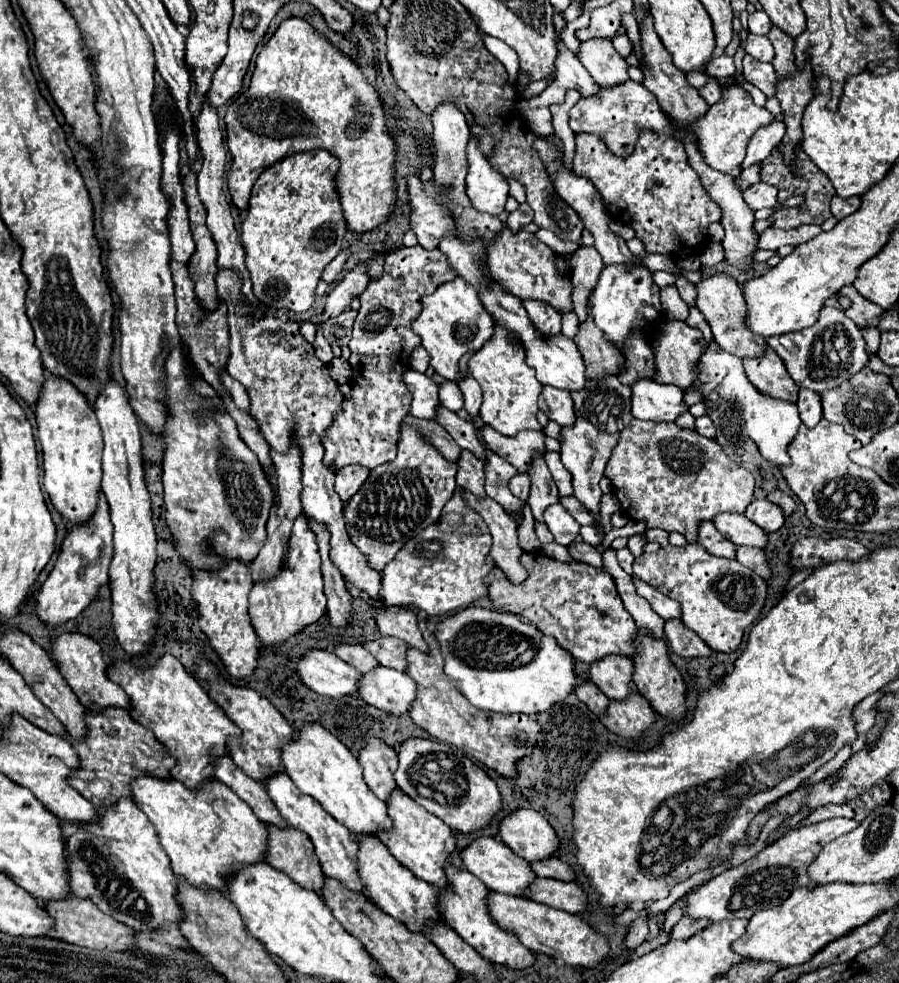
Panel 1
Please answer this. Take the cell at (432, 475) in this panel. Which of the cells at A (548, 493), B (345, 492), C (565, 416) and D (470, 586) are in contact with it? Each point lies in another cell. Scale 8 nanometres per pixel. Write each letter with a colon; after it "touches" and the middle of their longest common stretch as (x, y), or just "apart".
A: apart
B: touches (359, 487)
C: apart
D: touches (420, 530)

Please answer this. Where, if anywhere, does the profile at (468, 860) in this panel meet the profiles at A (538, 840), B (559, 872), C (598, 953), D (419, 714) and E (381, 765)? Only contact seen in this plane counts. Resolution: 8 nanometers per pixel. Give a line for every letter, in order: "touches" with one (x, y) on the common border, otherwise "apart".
A: touches (513, 850)
B: touches (533, 870)
C: touches (507, 894)
D: apart
E: apart

